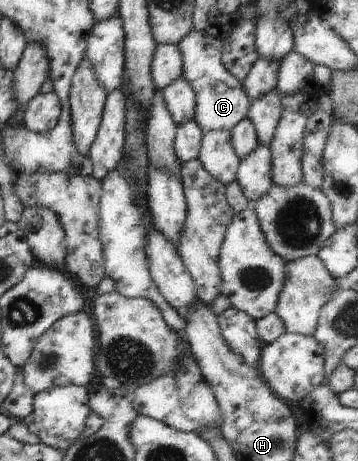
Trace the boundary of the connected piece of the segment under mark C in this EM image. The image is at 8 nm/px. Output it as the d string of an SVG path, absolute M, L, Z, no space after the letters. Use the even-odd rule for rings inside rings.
M193 29L181 42L179 52L183 59L182 77L191 84L195 92L195 122L203 132L230 131L241 120L247 118L250 100L243 88L242 82L237 80L221 62L222 39L211 34L203 34Z

